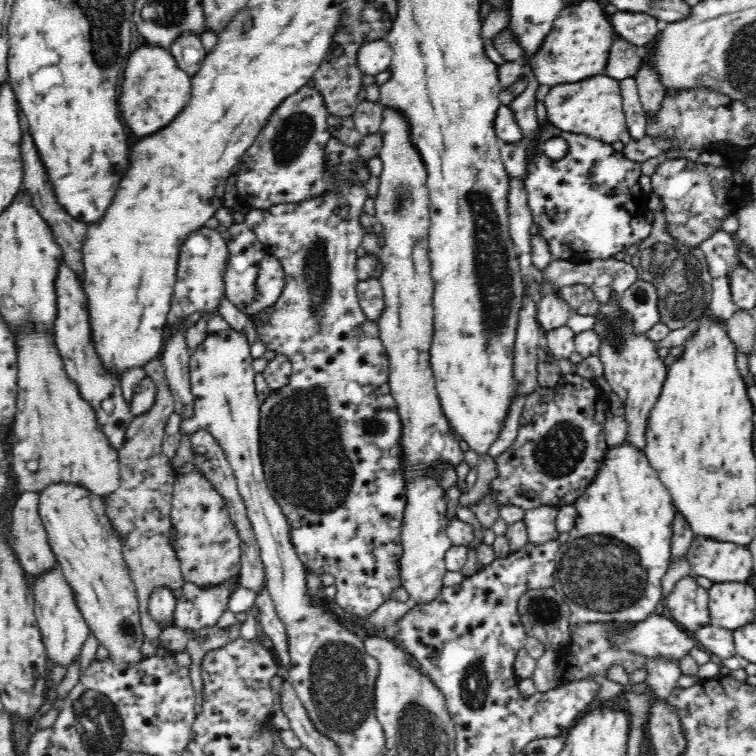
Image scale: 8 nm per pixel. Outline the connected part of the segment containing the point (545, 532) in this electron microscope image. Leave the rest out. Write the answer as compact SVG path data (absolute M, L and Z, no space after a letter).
M542 504L536 508L525 510L528 540L540 544L556 536L556 520L558 510L550 504Z

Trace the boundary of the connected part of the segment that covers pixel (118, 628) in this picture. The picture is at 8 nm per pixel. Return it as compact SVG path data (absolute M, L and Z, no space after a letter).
M54 481L39 492L38 500L38 513L47 532L56 564L62 568L64 577L72 585L76 603L90 627L90 632L94 634L98 644L109 652L112 659L139 661L143 658L141 647L144 634L139 623L137 590L124 560L122 542L114 536L113 526L105 512L106 504L102 496L74 481Z

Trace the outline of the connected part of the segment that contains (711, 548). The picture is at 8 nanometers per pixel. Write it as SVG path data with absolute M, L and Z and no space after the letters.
M694 535L686 560L690 566L690 574L703 576L712 582L748 581L752 576L752 557L748 547L728 541L720 541L716 537Z

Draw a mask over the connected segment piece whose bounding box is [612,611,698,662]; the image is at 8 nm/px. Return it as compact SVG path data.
M661 612L650 615L646 620L628 630L626 634L612 634L614 646L622 650L632 650L642 654L646 660L662 656L681 660L689 655L692 648L698 646L694 636L686 634L678 628L674 618L666 618Z

